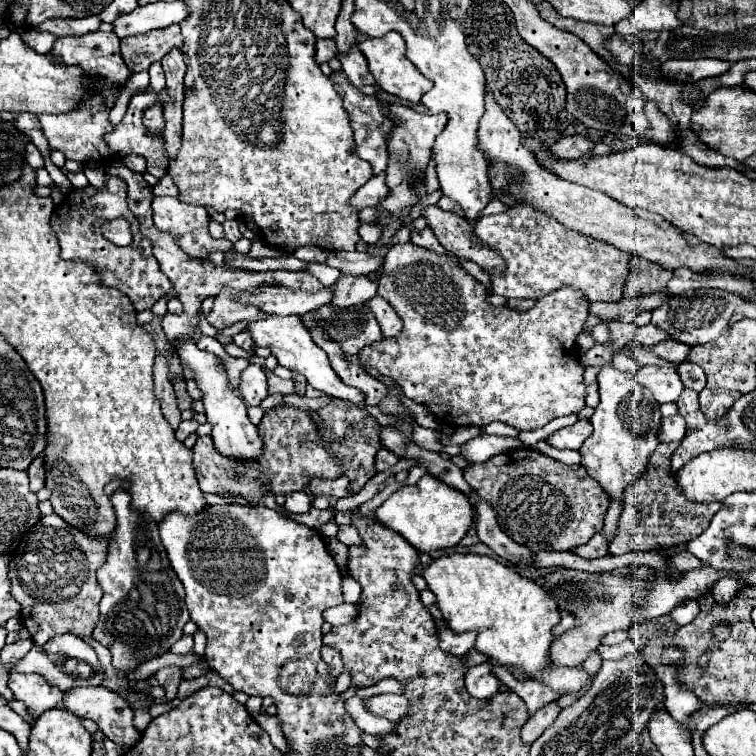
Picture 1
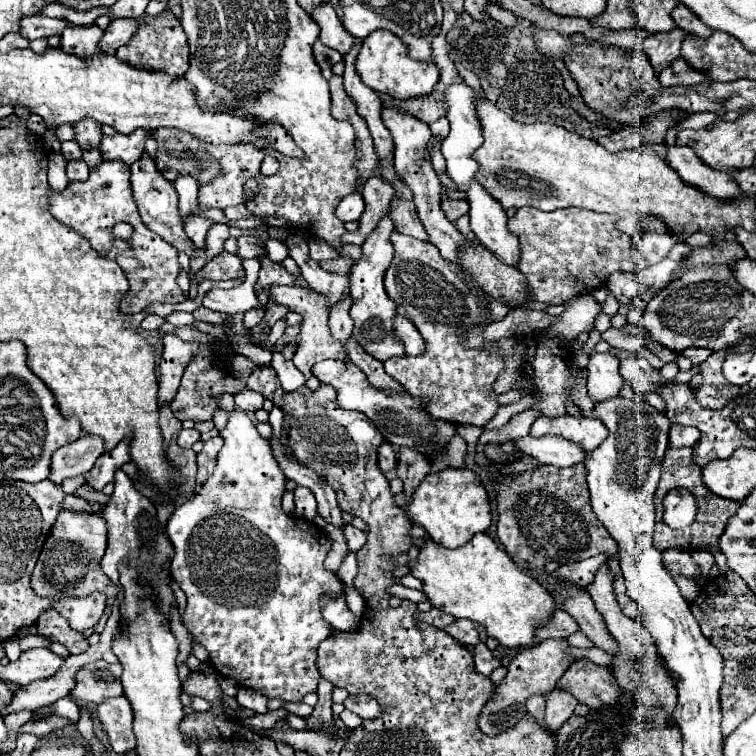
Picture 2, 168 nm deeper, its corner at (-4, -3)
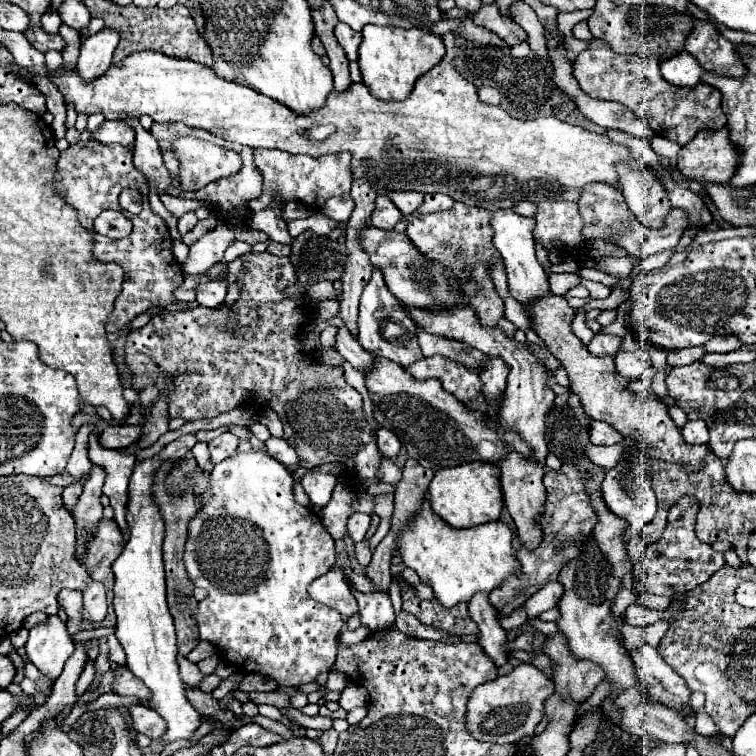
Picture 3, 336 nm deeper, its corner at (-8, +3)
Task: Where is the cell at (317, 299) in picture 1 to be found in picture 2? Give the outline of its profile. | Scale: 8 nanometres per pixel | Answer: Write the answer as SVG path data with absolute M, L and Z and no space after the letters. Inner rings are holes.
M256 258L243 259L242 265L245 270L245 280L240 286L232 290L212 288L202 298L202 306L224 312L224 314L236 314L236 312L248 312L250 308L258 306L258 300L254 296L254 285L258 278L260 262Z

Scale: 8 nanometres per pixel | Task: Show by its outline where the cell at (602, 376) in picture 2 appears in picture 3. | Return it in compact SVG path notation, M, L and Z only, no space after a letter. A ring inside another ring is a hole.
M594 334L592 342L588 344L588 350L594 356L616 356L618 348L620 348L620 336L606 336L606 334Z

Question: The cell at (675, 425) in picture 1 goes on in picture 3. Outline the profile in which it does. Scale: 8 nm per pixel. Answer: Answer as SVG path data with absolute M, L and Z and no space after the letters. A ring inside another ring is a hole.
M688 420L682 428L682 438L688 444L708 444L708 426L704 420Z

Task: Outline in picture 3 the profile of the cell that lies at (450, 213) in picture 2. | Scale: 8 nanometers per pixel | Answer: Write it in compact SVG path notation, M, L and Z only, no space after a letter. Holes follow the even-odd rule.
M426 194L424 204L418 208L422 214L430 214L430 212L440 212L440 210L448 210L452 208L454 200L446 194Z

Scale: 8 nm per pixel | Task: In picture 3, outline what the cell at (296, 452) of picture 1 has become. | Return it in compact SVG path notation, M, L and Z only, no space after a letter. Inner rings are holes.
M224 432L220 436L216 436L214 440L208 442L208 448L210 448L210 462L212 464L218 464L220 460L232 456L232 452L238 448L238 438L230 432Z

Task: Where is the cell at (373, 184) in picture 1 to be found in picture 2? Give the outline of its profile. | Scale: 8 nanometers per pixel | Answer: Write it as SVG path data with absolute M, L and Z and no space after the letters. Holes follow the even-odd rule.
M356 192L342 198L340 204L336 206L336 218L340 218L342 222L354 222L362 216L362 212L364 212L364 200Z

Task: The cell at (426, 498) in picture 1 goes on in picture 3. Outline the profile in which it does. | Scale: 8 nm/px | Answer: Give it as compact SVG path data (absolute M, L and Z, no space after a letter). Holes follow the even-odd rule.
M468 462L456 468L438 470L428 486L426 496L432 510L452 528L472 528L498 520L502 512L500 470L490 462Z

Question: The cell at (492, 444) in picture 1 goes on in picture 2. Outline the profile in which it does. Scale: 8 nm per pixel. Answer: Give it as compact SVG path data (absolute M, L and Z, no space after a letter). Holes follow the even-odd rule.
M524 436L516 440L516 448L526 456L534 456L542 464L552 464L558 468L580 464L590 454L582 446L576 446L576 442L568 442L566 438L556 436L544 436L544 438Z

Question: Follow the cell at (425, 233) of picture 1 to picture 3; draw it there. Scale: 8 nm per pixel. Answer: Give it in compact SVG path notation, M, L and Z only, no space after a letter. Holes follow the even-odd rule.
M386 190L384 192L394 204L396 208L404 214L404 216L410 216L412 212L416 212L416 208L422 204L424 200L424 194L422 192L394 192L394 190Z

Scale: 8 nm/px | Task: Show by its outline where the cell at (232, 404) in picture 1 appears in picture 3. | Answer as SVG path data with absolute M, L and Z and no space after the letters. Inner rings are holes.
M250 448L248 452L238 450L230 458L216 464L214 470L210 472L208 488L200 494L198 512L194 514L194 518L188 524L188 540L186 540L186 550L184 550L184 566L186 566L188 578L192 580L194 586L204 588L208 592L208 596L198 602L198 610L196 610L196 624L200 630L200 638L212 642L224 654L226 662L234 666L236 672L266 676L266 678L278 682L278 686L282 686L282 688L314 682L320 672L330 672L332 660L336 658L336 636L340 634L340 628L344 624L344 620L338 612L326 608L324 604L320 604L308 596L308 586L316 580L316 576L320 578L336 562L336 550L334 550L334 538L328 534L328 530L324 528L318 514L312 512L308 506L300 506L294 500L292 486L294 486L292 474L286 470L284 464L274 460L268 452L262 452L256 448Z

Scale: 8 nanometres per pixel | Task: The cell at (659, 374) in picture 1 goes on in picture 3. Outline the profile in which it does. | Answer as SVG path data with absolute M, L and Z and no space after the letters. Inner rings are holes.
M634 350L634 352L618 352L616 358L616 370L620 376L626 380L638 380L648 368L652 368L650 356L644 350Z

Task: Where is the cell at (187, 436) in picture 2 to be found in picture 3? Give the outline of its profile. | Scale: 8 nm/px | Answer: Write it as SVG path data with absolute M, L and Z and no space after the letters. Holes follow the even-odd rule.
M194 434L180 436L162 448L162 452L154 458L142 460L136 464L132 474L132 496L128 502L128 526L130 538L124 546L122 554L112 564L116 584L114 584L114 612L118 616L116 638L120 640L126 652L128 670L140 678L150 688L150 698L146 700L152 710L162 714L166 722L166 732L160 738L160 748L176 740L192 740L194 732L202 724L202 716L192 708L186 698L186 686L178 674L178 648L176 648L176 632L174 622L166 604L166 582L164 582L164 566L162 566L162 540L164 540L164 522L158 512L158 506L152 500L152 474L156 468L168 458L182 458L196 444Z

